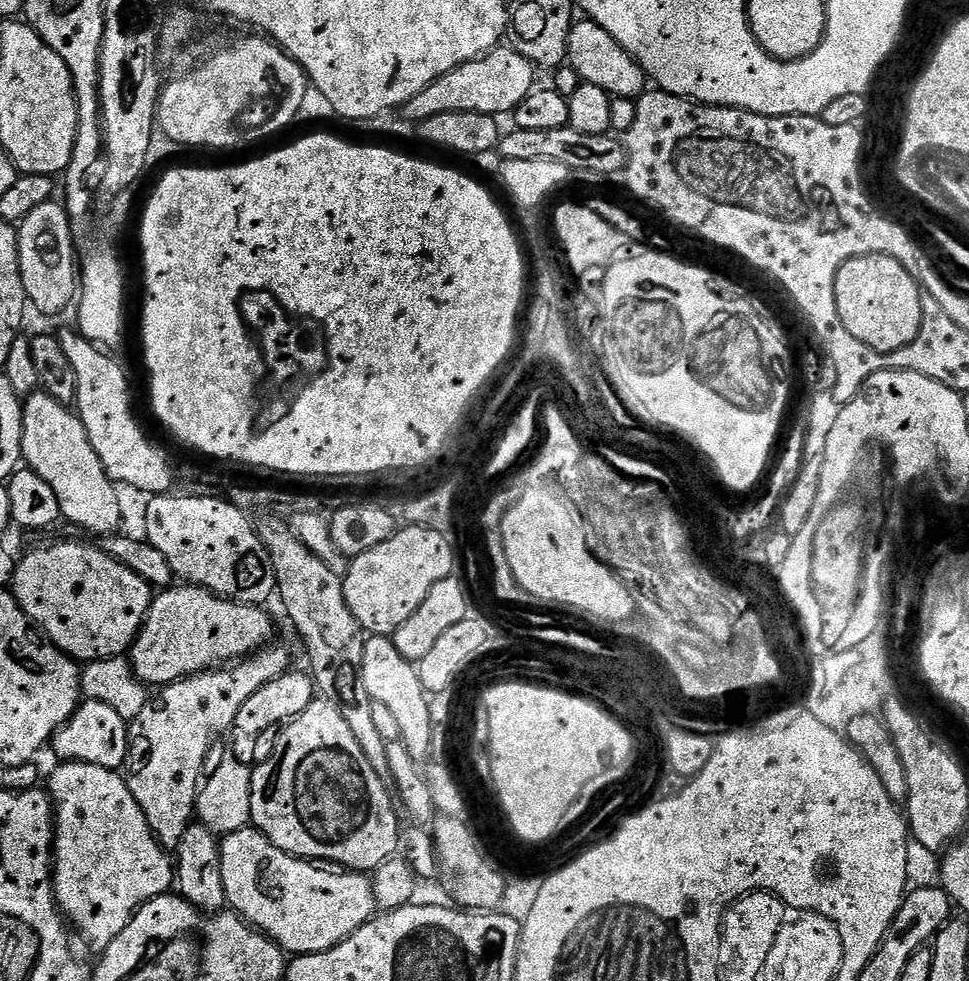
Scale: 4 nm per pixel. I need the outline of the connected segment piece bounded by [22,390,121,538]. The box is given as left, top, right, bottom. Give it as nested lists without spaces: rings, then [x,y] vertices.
[[[37,390],[22,404],[22,460],[42,478],[58,497],[60,515],[92,536],[107,538],[119,533],[120,496],[117,485],[106,474],[80,417],[69,405],[59,404],[43,390]]]

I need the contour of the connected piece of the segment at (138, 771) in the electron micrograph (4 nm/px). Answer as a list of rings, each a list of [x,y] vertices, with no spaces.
[[[265,646],[251,658],[241,659],[231,666],[197,672],[177,680],[175,684],[161,687],[157,691],[160,693],[149,698],[129,723],[128,757],[124,760],[122,775],[130,794],[134,794],[134,802],[142,806],[142,814],[146,814],[146,822],[161,848],[175,850],[182,842],[182,834],[186,834],[189,824],[193,823],[198,789],[202,784],[200,775],[204,772],[204,763],[208,760],[216,732],[224,732],[235,725],[238,710],[242,710],[242,702],[246,702],[250,694],[262,690],[266,682],[274,682],[274,678],[289,671],[287,650],[272,647]]]

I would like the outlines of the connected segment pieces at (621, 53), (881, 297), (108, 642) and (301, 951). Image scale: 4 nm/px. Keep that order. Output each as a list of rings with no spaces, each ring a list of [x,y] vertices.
[[[580,18],[573,23],[568,35],[567,63],[572,64],[583,83],[602,86],[602,90],[606,90],[613,98],[621,96],[627,100],[636,100],[646,91],[646,73],[640,61],[635,60],[613,36],[606,34],[606,30],[602,30],[602,26],[598,26],[593,20]]]
[[[888,255],[856,256],[845,260],[838,270],[838,278],[835,279],[835,302],[838,305],[836,318],[846,327],[846,332],[851,337],[884,355],[905,348],[910,342],[914,342],[914,338],[921,332],[921,324],[924,321],[923,297],[917,279],[909,274],[898,259]]]
[[[52,544],[49,548],[36,548],[24,561],[21,559],[17,563],[16,575],[10,585],[29,621],[42,630],[43,635],[60,651],[77,662],[123,657],[139,636],[140,627],[144,625],[154,599],[151,584],[138,578],[134,570],[122,566],[107,552],[96,548],[88,544]]]
[[[255,826],[238,829],[220,840],[220,869],[227,907],[243,916],[256,931],[276,941],[285,953],[296,956],[309,956],[338,946],[373,919],[378,908],[373,881],[367,875],[351,870],[329,870],[299,856],[291,856],[289,852],[278,850],[278,846],[270,843]]]

